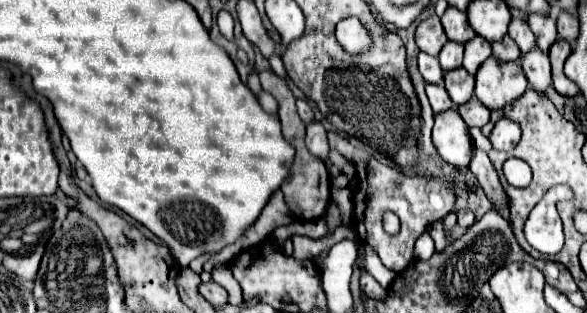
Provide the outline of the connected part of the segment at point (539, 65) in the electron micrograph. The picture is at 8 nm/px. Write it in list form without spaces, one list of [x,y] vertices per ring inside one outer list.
[[[532,47],[524,57],[522,57],[522,69],[530,81],[530,85],[538,91],[544,93],[546,87],[552,83],[550,79],[550,63],[548,63],[548,55],[542,53],[536,47]]]

